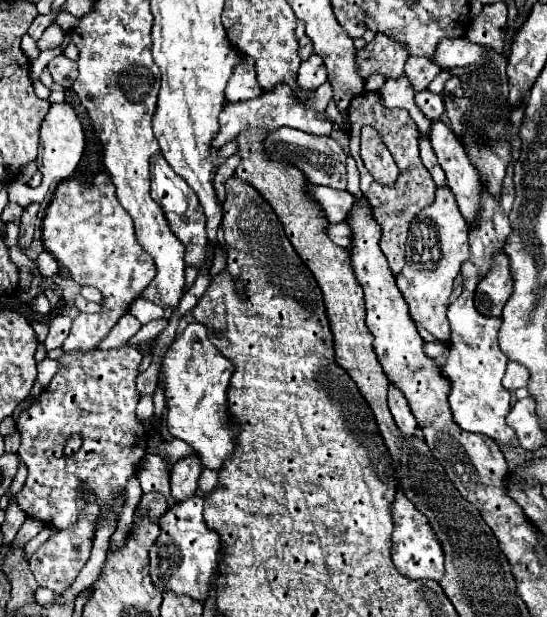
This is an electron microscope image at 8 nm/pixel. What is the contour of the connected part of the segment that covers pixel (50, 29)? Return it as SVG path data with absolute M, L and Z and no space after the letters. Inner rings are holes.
M53 22L53 24L47 26L47 30L43 32L43 36L37 40L37 48L39 50L51 50L51 48L61 46L61 42L63 42L63 32L61 32L59 24Z

